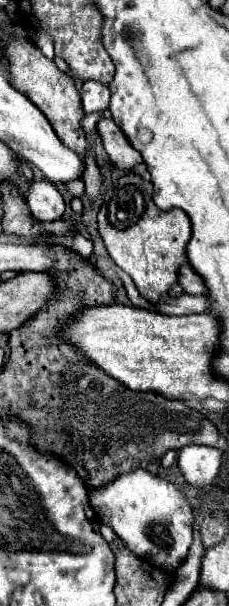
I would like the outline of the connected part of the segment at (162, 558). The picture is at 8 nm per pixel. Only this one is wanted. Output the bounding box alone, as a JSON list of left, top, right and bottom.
[89,469,193,571]

